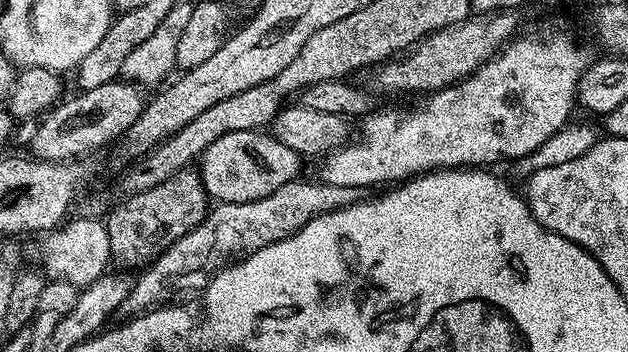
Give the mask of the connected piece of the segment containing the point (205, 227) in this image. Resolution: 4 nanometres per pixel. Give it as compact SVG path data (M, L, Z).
M298 177L262 200L242 204L218 202L200 225L185 235L180 235L138 274L142 274L141 276L133 279L133 288L127 293L120 314L125 317L143 315L154 307L168 304L172 300L169 298L176 291L200 292L221 268L275 241L291 237L296 231L303 229L303 225L323 213L360 203L363 198L362 188L359 187L312 182L308 183L305 177Z

